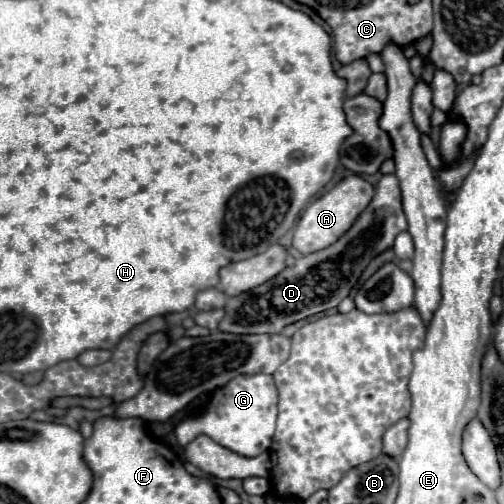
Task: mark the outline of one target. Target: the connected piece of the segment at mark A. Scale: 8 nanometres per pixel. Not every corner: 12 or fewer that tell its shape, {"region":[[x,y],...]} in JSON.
{"region":[[345,177],[299,217],[293,247],[303,255],[333,245],[375,195]]}

